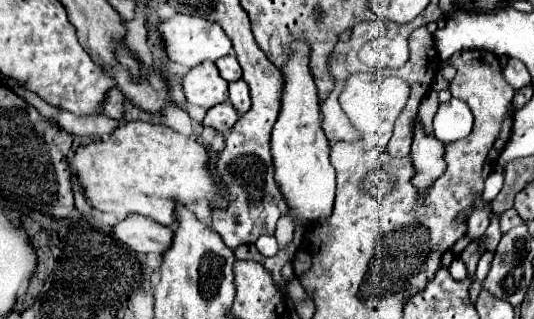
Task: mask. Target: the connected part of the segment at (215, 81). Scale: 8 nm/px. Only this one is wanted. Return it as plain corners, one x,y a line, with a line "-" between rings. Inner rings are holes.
204,61
190,69
182,79
182,91
190,105
204,109
228,101
228,83
220,79
218,67
212,61

